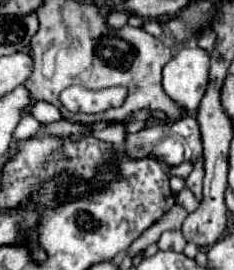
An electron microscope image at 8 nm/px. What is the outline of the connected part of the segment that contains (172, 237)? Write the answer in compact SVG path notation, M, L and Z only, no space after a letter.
M166 231L158 239L158 249L160 251L176 251L176 253L182 253L184 247L186 247L186 239L184 239L184 235L180 231Z

